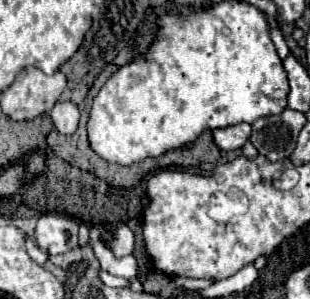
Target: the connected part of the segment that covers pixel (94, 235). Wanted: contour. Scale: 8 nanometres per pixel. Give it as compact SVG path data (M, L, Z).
M93 226L90 228L89 244L101 264L101 268L105 268L107 272L115 274L115 276L121 276L121 278L133 278L137 276L137 260L135 256L125 256L125 258L115 258L111 254L111 250L101 242L100 235L103 232L103 228L99 226Z

